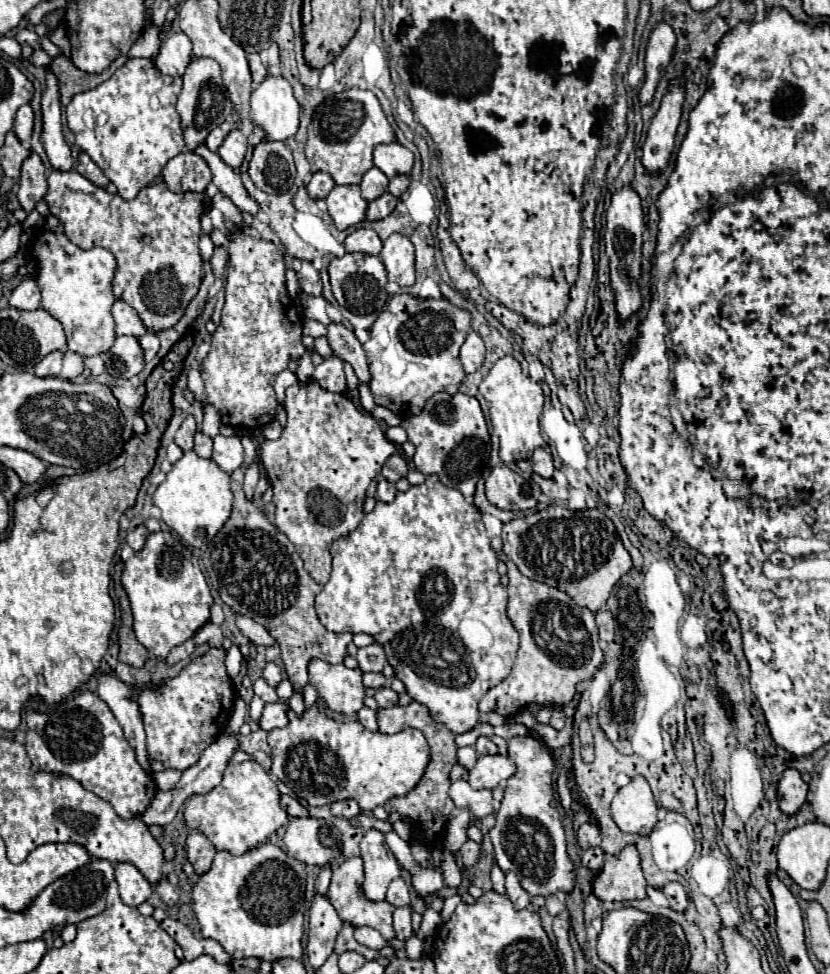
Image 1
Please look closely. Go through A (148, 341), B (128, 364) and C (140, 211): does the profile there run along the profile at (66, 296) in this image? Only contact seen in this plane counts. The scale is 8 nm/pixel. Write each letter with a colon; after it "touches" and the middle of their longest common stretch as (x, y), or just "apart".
A: apart
B: touches (111, 346)
C: touches (92, 248)

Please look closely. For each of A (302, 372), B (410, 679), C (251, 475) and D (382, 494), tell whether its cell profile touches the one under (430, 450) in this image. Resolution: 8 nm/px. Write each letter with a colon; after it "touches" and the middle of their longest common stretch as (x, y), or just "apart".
A: apart
B: touches (446, 484)
C: apart
D: apart

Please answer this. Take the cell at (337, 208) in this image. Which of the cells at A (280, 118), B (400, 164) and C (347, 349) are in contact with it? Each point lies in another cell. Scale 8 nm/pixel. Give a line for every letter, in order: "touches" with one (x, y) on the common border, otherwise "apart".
A: apart
B: apart
C: apart

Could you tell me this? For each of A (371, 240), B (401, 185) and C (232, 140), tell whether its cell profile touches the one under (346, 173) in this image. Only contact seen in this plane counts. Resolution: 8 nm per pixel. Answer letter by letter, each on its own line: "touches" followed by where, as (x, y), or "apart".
A: apart
B: apart
C: apart

